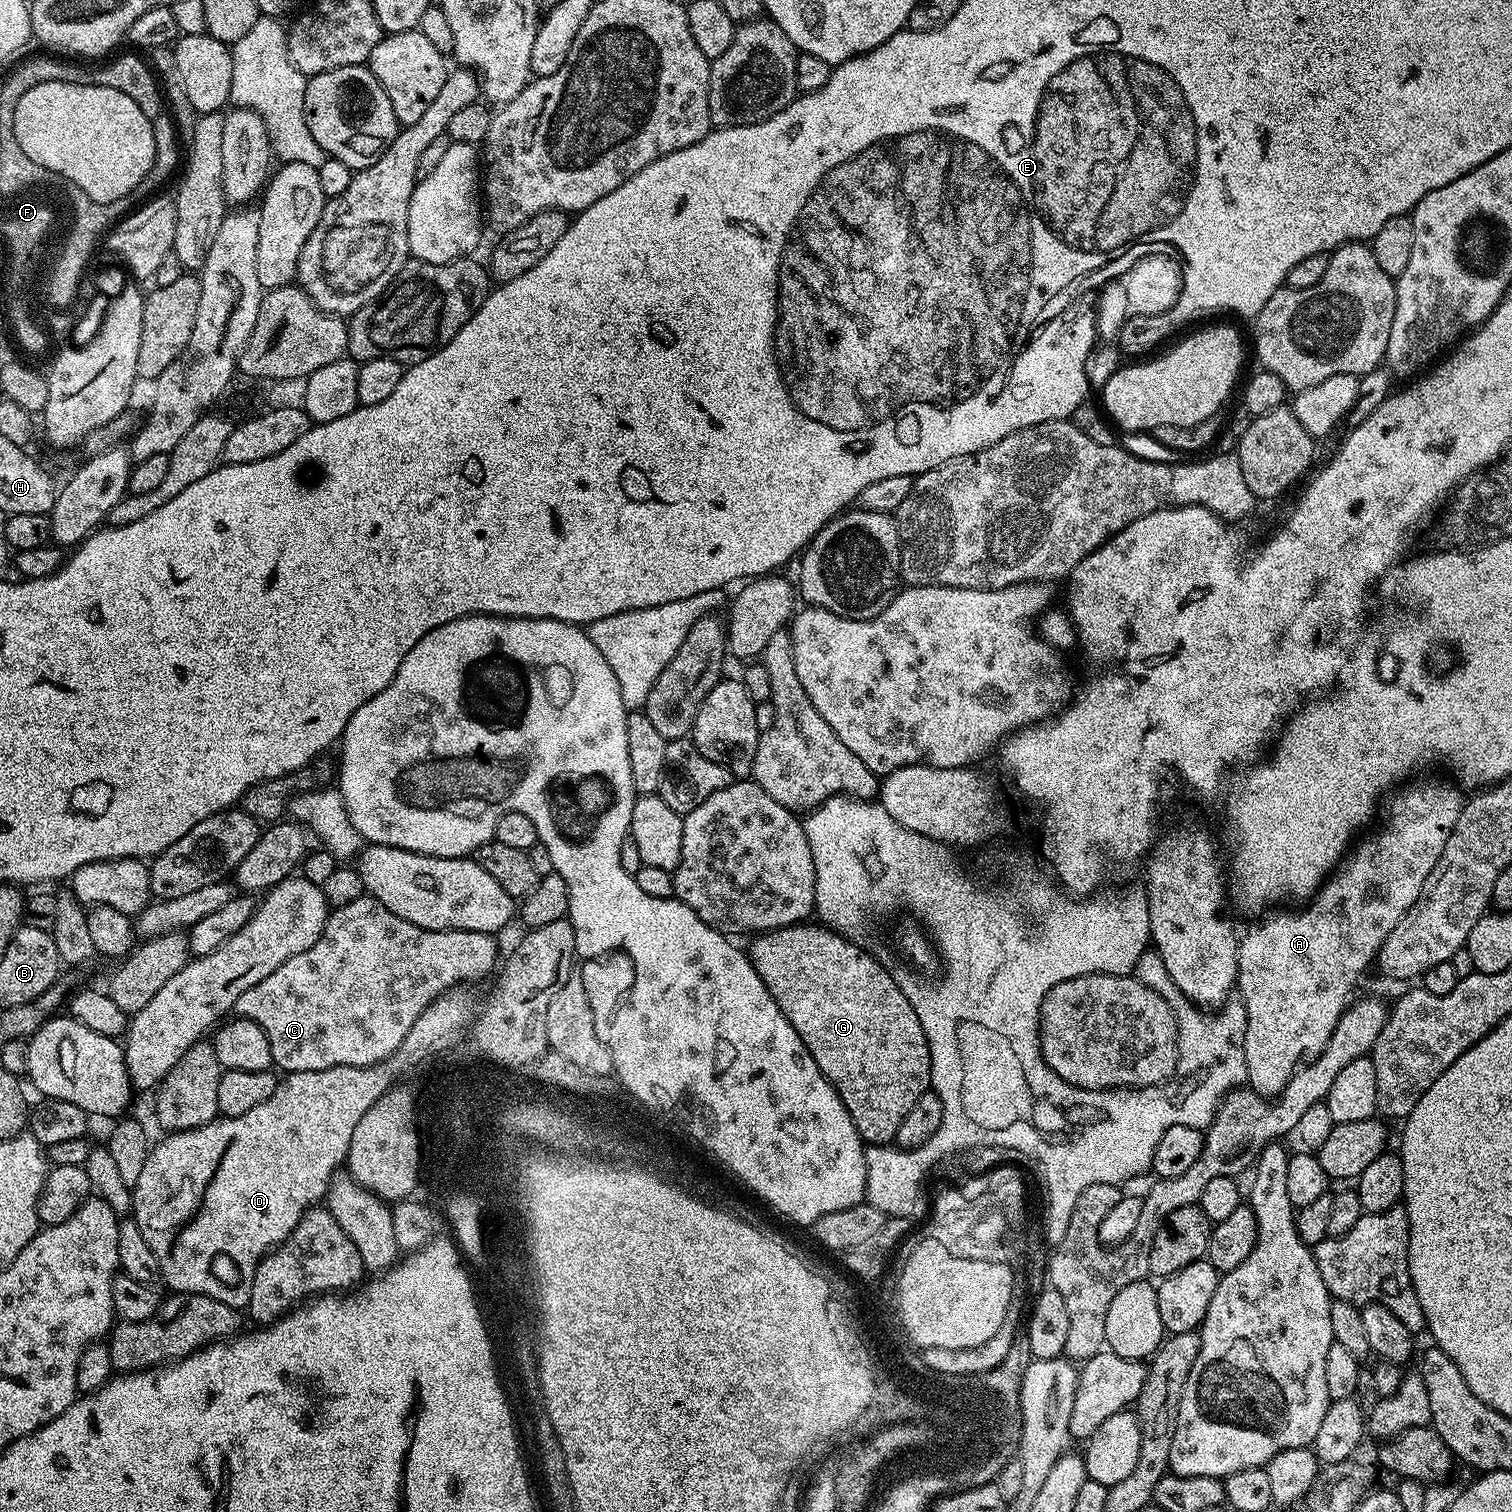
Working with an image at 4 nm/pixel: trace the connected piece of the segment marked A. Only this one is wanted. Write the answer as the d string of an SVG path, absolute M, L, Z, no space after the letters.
M1424 780L1421 784L1407 784L1388 804L1388 829L1378 833L1376 840L1361 839L1351 849L1347 863L1337 867L1320 885L1320 891L1301 907L1305 907L1301 912L1265 915L1264 924L1254 925L1245 936L1243 933L1239 937L1238 988L1244 991L1242 999L1248 1019L1244 1035L1244 1075L1247 1087L1259 1096L1279 1096L1306 1058L1319 1056L1326 1042L1330 1042L1340 1015L1353 999L1356 983L1368 967L1373 967L1376 953L1382 942L1386 942L1390 930L1394 930L1410 906L1418 902L1426 878L1430 878L1438 858L1442 858L1442 850L1464 809L1465 797L1460 797L1461 789L1455 783L1431 784Z

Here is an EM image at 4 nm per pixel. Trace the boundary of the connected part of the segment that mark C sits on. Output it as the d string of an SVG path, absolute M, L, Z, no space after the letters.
M365 894L346 906L331 909L320 940L310 950L302 950L302 954L294 954L282 962L262 982L250 986L238 998L234 1012L237 1017L262 1026L270 1042L272 1063L281 1073L326 1070L334 1066L365 1068L394 1054L422 1012L444 992L467 985L467 980L480 980L492 967L495 969L496 939L491 932L435 932L414 926L414 922L398 918L398 914Z

